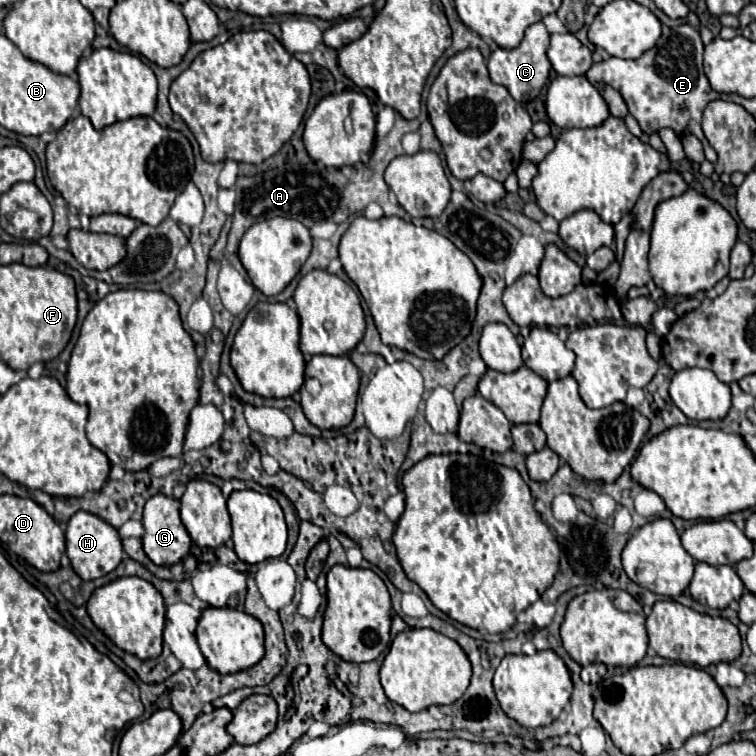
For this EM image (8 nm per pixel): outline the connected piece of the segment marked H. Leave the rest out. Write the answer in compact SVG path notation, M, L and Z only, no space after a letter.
M78 511L70 517L66 527L66 555L82 581L92 581L114 571L122 559L122 553L122 541L114 527L108 527L108 523L96 519L96 515L88 515L86 511Z

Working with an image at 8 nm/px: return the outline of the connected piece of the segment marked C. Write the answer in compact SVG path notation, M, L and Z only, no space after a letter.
M534 23L526 29L526 35L522 39L522 43L516 49L494 49L490 59L488 59L488 71L490 71L490 79L498 85L504 85L508 89L508 93L514 97L514 101L518 101L520 105L530 103L532 99L536 99L542 91L542 87L548 81L550 69L552 65L548 63L546 51L550 45L550 35L544 27L544 23Z

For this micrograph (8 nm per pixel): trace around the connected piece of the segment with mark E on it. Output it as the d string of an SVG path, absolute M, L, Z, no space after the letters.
M684 23L674 29L666 27L658 43L650 51L646 51L642 57L632 61L610 57L606 61L594 63L586 73L586 77L590 83L602 81L612 85L616 91L620 91L624 101L628 103L632 117L640 123L644 133L650 135L662 127L668 127L678 135L692 133L702 141L706 159L710 163L716 163L716 151L706 141L700 127L700 119L702 119L704 107L712 99L720 99L722 95L716 93L708 83L708 77L702 65L702 53L704 53L704 45L702 45L700 33L688 23Z

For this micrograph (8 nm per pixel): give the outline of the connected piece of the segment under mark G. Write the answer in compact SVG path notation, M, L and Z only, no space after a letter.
M154 495L152 499L148 499L146 507L144 507L144 537L142 537L142 545L146 555L150 557L152 563L156 565L174 565L178 563L184 555L188 555L190 551L190 535L186 531L186 527L180 521L180 501L174 497L166 497L166 495Z

